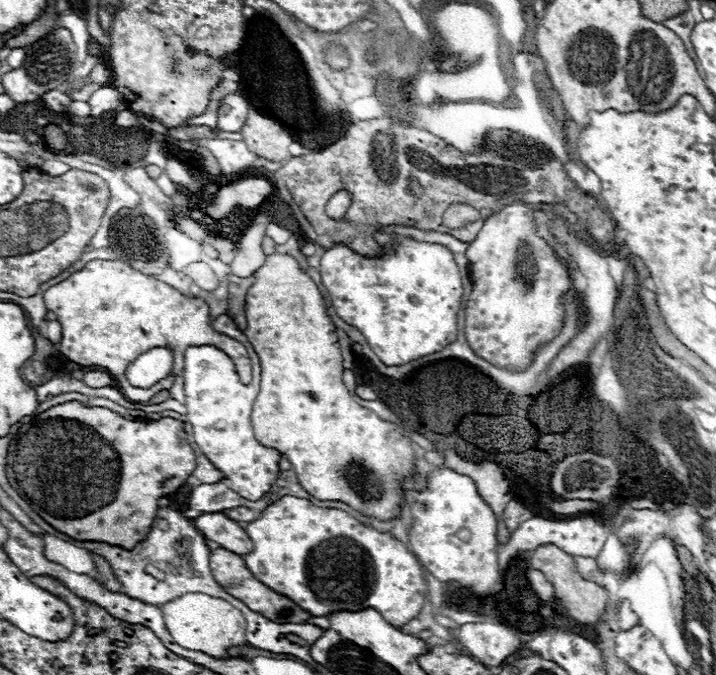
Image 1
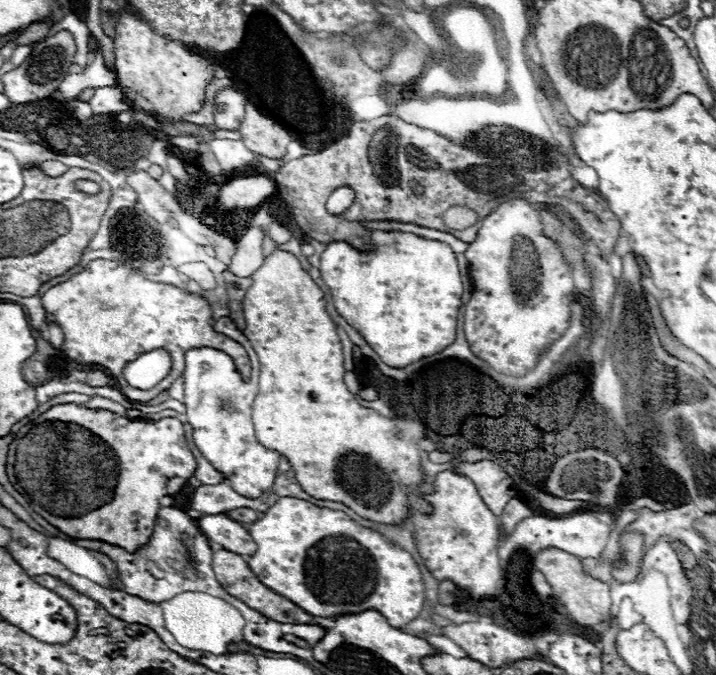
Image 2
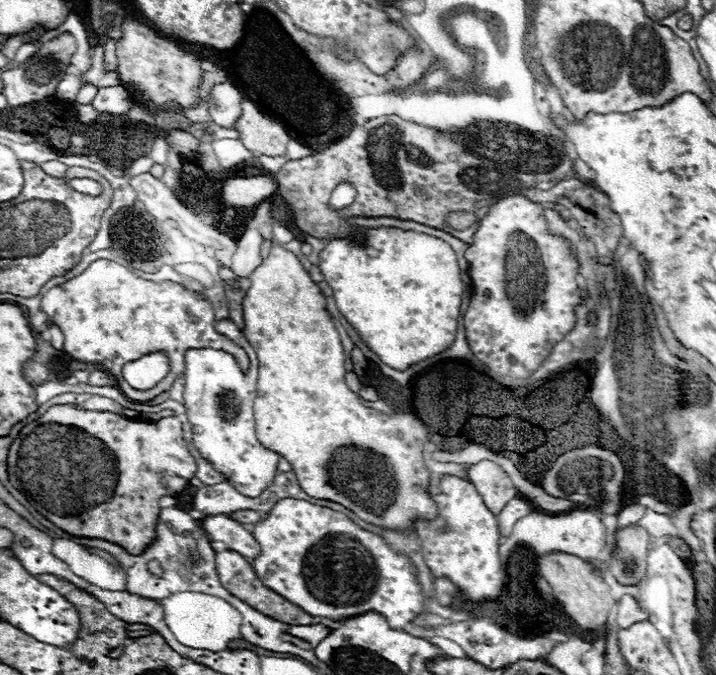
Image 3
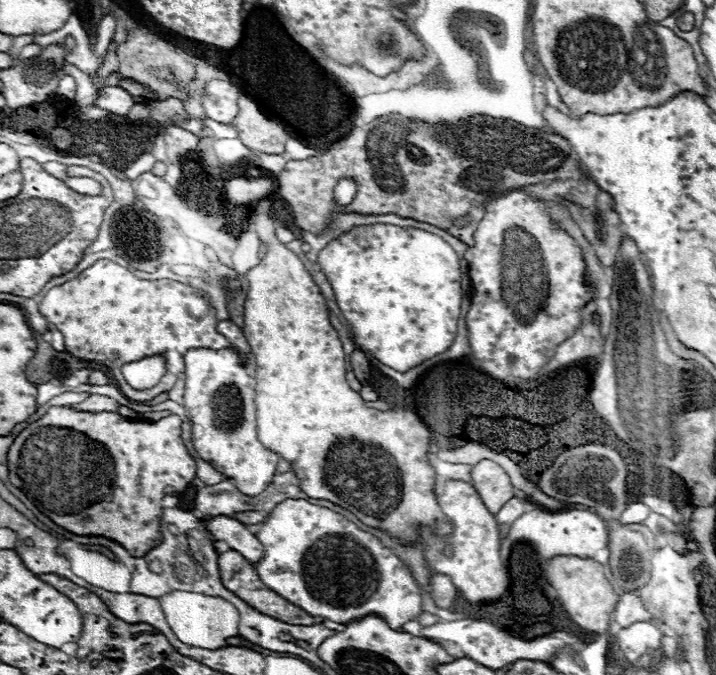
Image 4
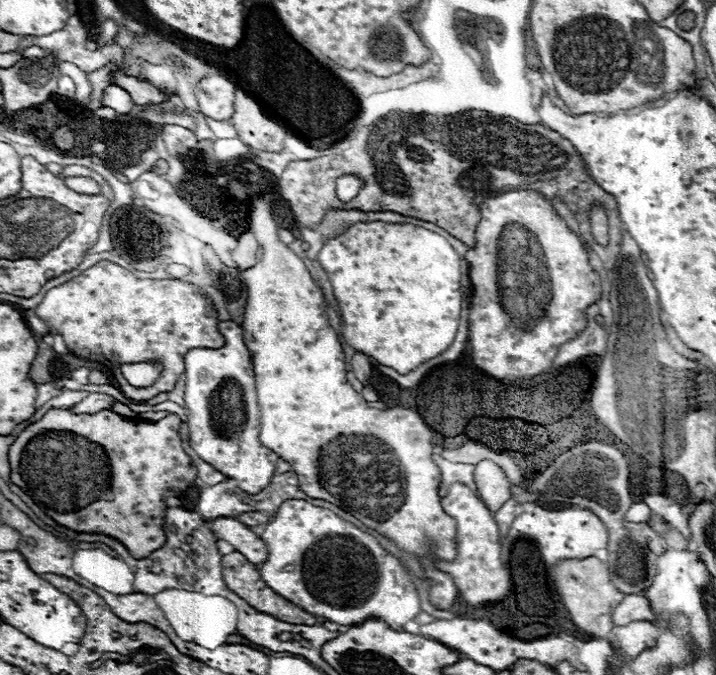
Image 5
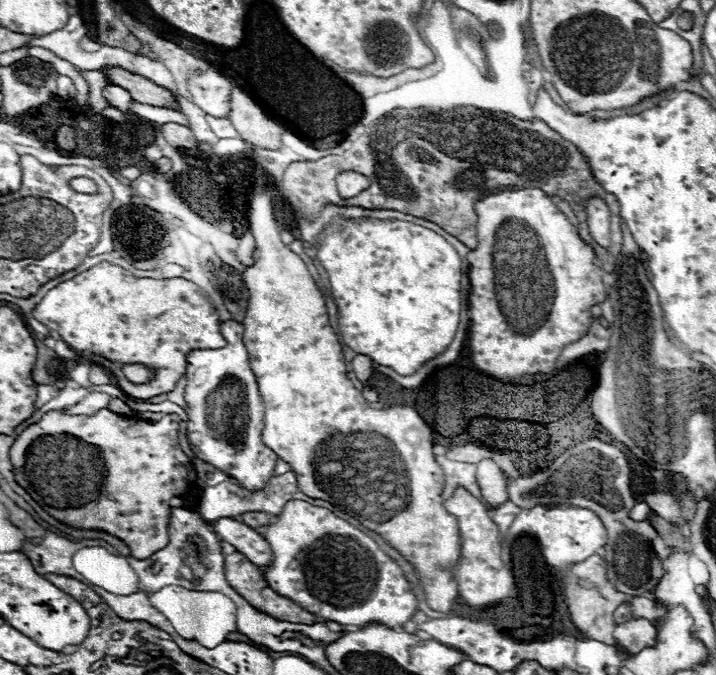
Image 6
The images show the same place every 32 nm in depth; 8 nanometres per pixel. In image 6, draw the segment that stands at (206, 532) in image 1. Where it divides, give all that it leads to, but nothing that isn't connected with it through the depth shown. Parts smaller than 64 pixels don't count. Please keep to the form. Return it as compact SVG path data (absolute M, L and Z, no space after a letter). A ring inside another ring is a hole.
M218 518L212 522L212 530L224 542L230 542L240 554L244 554L252 564L266 566L272 560L272 552L268 550L268 542L264 542L262 534L252 530L250 526L234 520L234 518Z

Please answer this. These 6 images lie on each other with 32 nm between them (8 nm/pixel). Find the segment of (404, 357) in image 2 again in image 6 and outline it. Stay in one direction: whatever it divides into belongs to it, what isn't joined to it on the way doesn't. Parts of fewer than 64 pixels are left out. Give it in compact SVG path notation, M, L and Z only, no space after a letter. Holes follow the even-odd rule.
M362 218L362 220L336 220L332 228L328 228L326 234L320 236L320 250L318 250L318 260L328 272L330 286L332 286L332 296L338 306L338 336L342 338L344 344L348 344L356 354L366 354L370 356L376 364L388 366L398 374L412 374L416 372L424 362L436 358L442 354L450 342L454 340L456 328L458 328L458 316L460 316L460 256L458 252L436 232L410 224L410 222L400 222L400 220L372 220L372 218Z

